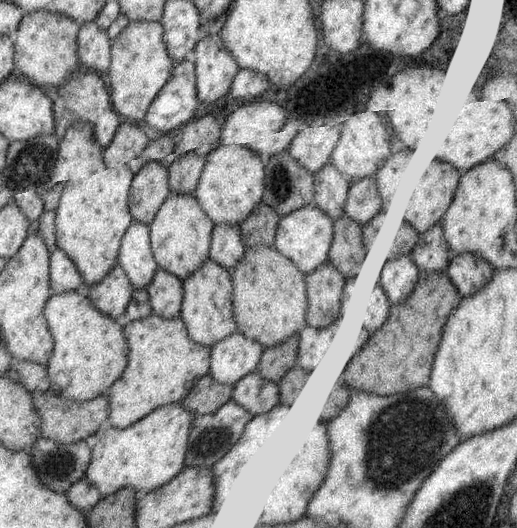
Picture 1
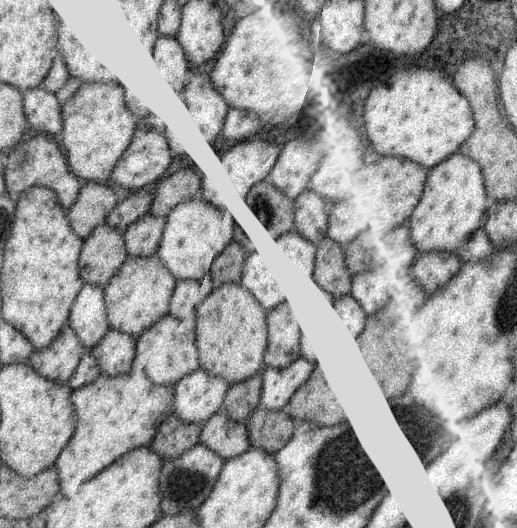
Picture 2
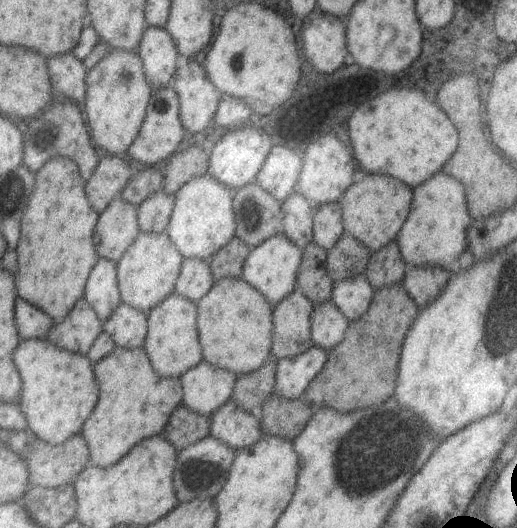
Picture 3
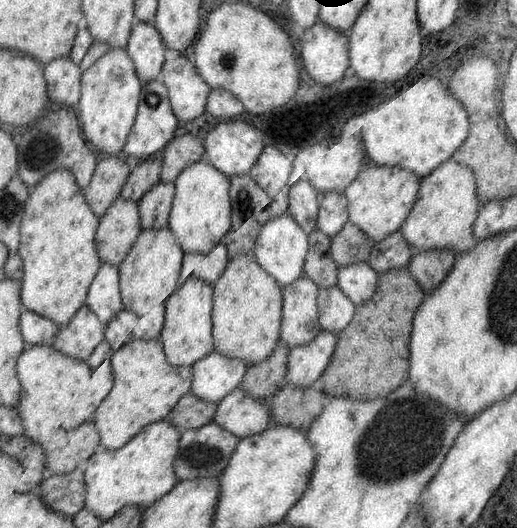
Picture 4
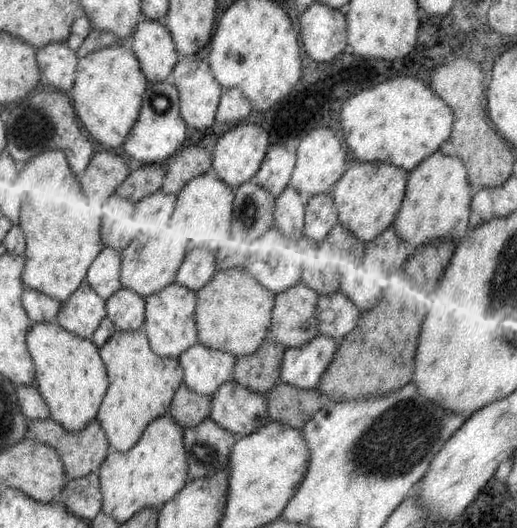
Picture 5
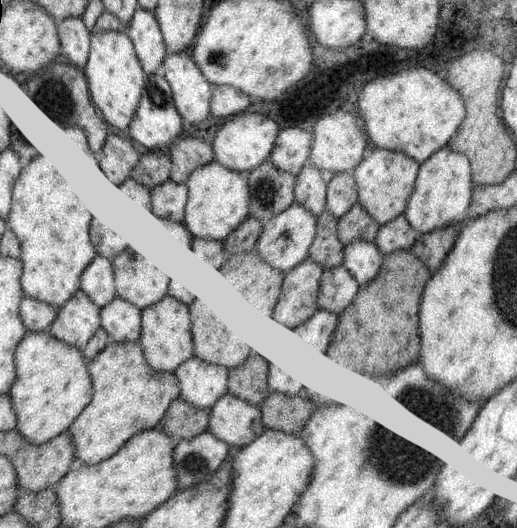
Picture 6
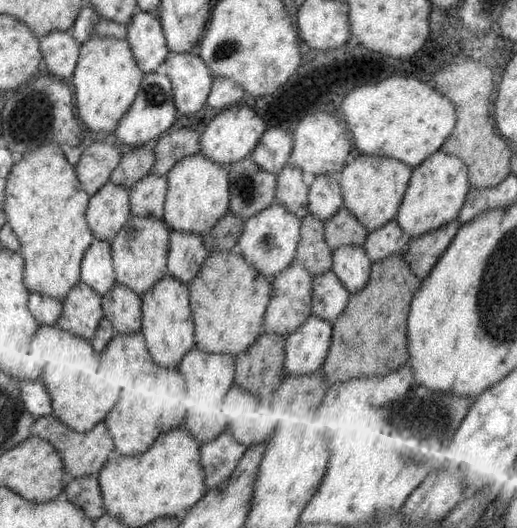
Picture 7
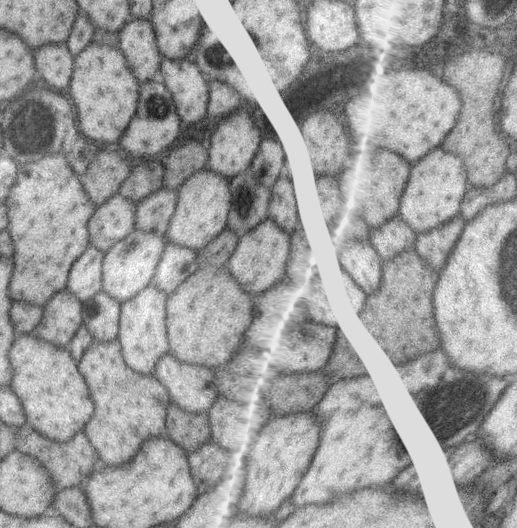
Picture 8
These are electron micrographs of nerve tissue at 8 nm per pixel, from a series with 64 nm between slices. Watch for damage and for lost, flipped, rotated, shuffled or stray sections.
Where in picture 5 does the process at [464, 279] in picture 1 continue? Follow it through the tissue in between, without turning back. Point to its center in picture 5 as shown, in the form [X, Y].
[426, 263]

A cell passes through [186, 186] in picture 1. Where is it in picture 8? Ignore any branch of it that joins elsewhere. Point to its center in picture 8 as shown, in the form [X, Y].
[155, 212]

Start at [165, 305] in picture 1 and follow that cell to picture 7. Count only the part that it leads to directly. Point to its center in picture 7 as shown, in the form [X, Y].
[123, 309]

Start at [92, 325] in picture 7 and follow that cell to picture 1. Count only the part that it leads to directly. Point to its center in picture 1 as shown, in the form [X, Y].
[111, 295]

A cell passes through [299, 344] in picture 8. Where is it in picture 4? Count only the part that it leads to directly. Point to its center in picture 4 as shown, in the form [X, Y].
[305, 365]

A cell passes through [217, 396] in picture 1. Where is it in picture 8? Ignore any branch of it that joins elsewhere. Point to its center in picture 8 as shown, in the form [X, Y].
[188, 431]

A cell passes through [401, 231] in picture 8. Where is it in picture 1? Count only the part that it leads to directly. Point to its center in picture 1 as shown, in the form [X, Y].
[429, 253]

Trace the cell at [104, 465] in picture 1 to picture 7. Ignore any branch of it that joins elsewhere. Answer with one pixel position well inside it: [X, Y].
[167, 481]

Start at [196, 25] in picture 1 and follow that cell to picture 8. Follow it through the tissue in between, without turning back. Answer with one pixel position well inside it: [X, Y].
[137, 41]

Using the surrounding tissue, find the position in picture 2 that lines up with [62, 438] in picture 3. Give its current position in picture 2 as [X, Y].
[36, 467]

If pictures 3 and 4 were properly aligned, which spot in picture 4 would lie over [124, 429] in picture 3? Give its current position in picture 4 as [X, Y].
[130, 417]

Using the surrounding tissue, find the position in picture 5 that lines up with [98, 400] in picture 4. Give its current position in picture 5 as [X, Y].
[96, 401]

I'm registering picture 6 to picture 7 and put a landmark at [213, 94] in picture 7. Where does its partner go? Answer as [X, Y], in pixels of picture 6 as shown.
[215, 99]

